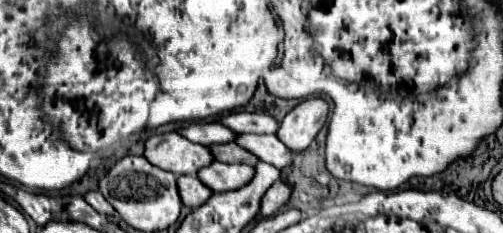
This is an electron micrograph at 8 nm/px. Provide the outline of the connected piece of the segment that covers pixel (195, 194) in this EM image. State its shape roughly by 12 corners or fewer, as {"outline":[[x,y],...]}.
{"outline":[[196,175],[178,177],[182,203],[192,209],[212,197]]}

